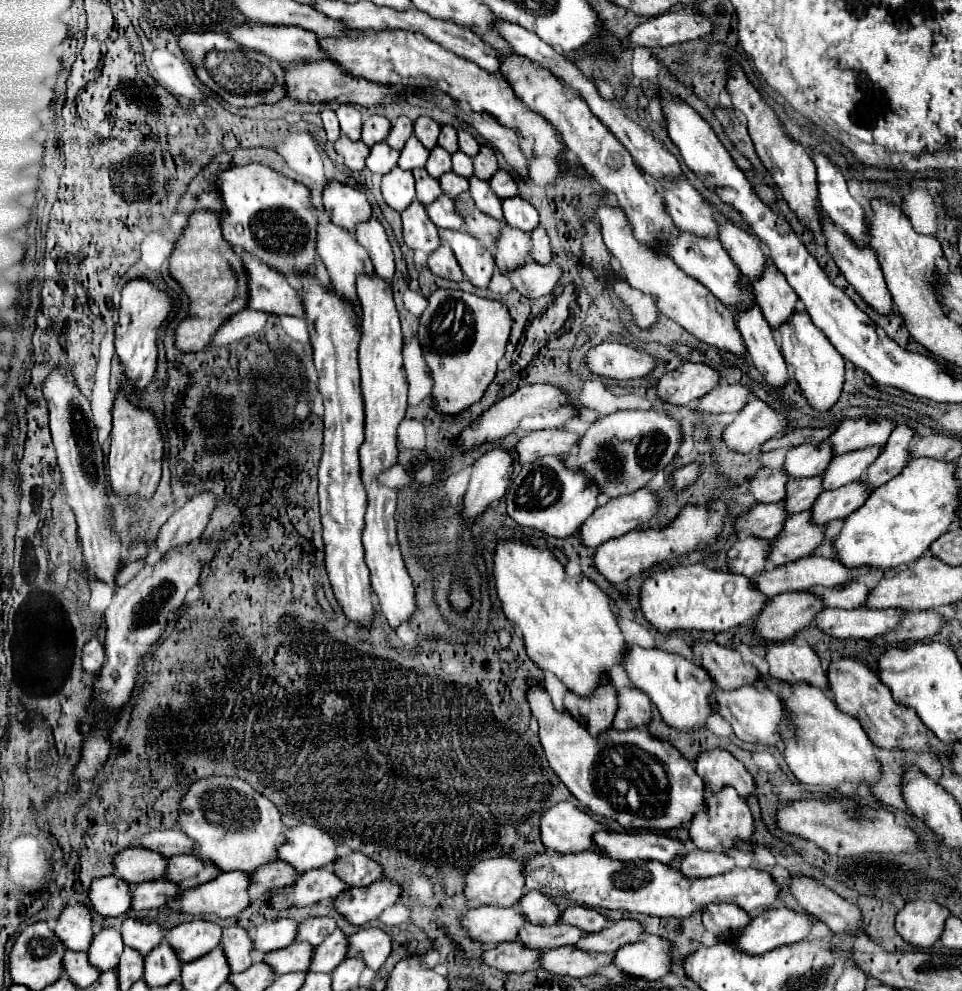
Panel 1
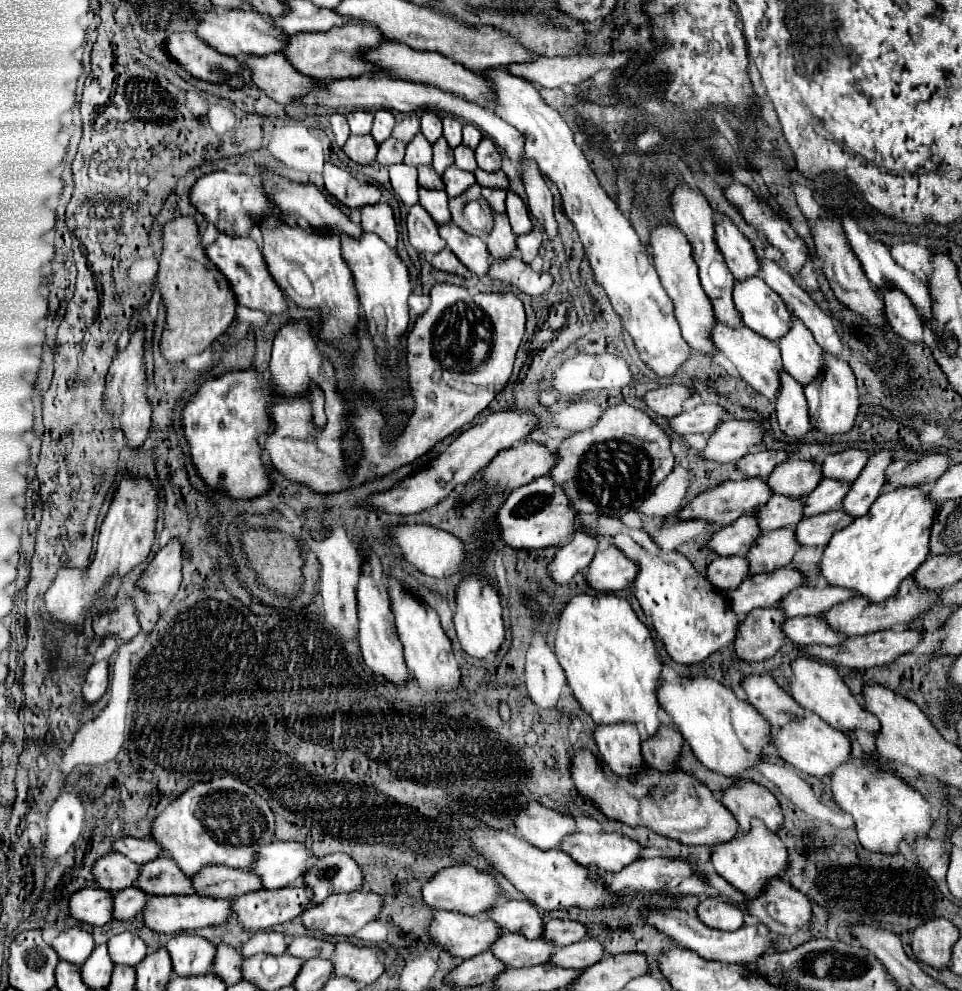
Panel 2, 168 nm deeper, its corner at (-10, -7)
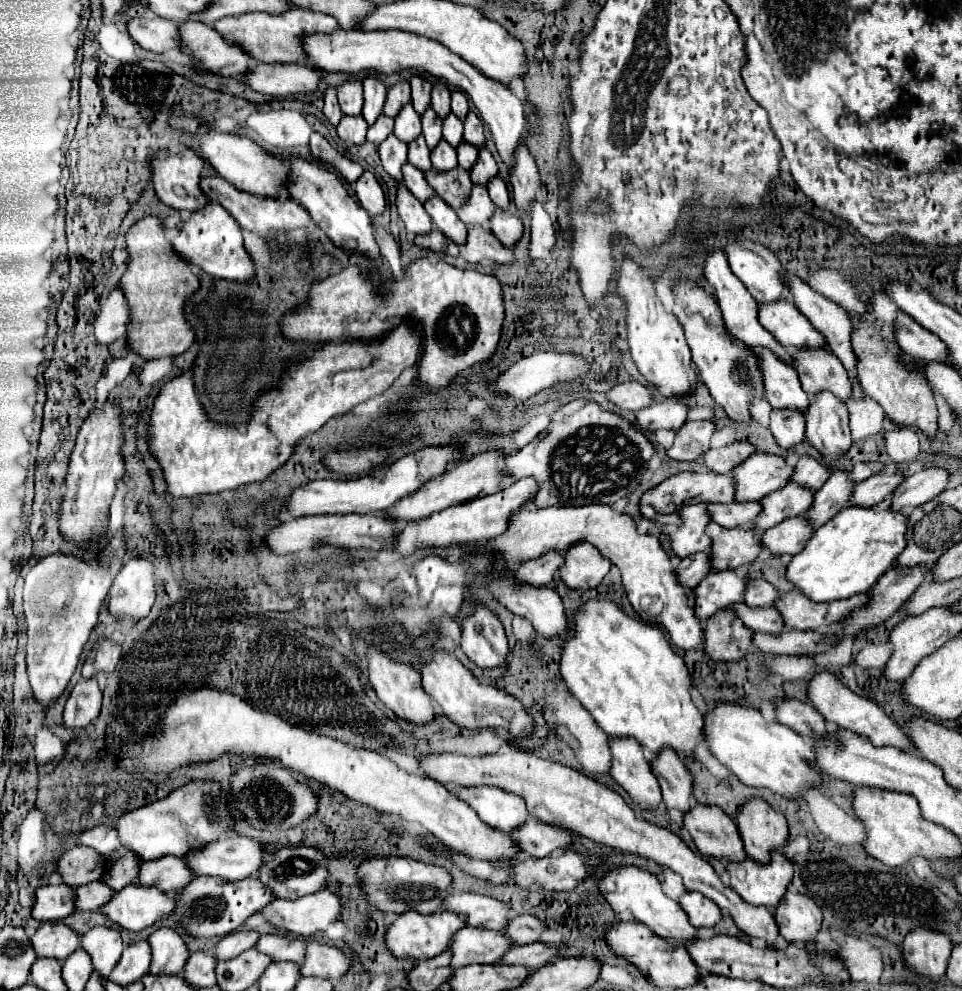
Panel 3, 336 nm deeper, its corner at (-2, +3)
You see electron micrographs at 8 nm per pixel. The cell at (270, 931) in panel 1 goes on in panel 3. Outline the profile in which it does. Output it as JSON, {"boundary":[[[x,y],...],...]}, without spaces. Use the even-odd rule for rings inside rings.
{"boundary":[[[240,930],[240,932],[232,932],[220,938],[220,942],[214,948],[214,958],[216,960],[230,960],[236,958],[238,954],[242,954],[244,950],[254,948],[254,944],[258,942],[260,934],[254,930]]]}

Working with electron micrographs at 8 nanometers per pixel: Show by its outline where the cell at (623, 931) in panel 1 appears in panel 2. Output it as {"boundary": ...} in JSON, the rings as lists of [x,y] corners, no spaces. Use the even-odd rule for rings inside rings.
{"boundary":[[[586,938],[582,942],[560,948],[558,954],[554,954],[554,958],[550,958],[550,962],[554,962],[556,966],[562,966],[562,968],[582,970],[586,966],[600,962],[602,958],[604,958],[604,946],[596,938]]]}

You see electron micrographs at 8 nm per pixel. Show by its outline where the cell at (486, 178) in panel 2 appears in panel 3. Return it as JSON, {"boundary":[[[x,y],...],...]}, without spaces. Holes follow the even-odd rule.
{"boundary":[[[464,140],[458,144],[456,152],[458,152],[458,164],[462,164],[462,168],[466,168],[466,170],[472,168],[474,160],[478,158],[478,150],[472,144],[464,142]]]}

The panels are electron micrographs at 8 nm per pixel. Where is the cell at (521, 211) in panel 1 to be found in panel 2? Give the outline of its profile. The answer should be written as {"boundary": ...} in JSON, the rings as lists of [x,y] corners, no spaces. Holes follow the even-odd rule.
{"boundary":[[[512,190],[508,192],[508,198],[506,198],[506,214],[508,214],[508,218],[510,218],[510,224],[512,224],[514,234],[518,234],[518,236],[520,236],[520,234],[528,234],[528,232],[534,228],[526,204],[524,204],[522,198],[520,198],[518,194],[514,194]]]}

